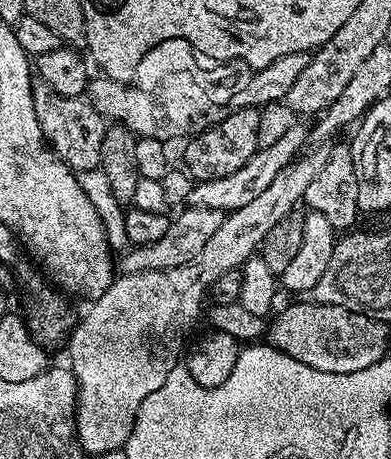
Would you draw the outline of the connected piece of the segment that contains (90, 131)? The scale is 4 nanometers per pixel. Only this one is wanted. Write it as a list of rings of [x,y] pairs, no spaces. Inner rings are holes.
[[[40,82],[34,83],[33,101],[39,130],[43,130],[43,138],[54,154],[78,174],[100,169],[107,120],[92,101],[79,96],[60,96],[51,90],[51,86]]]

